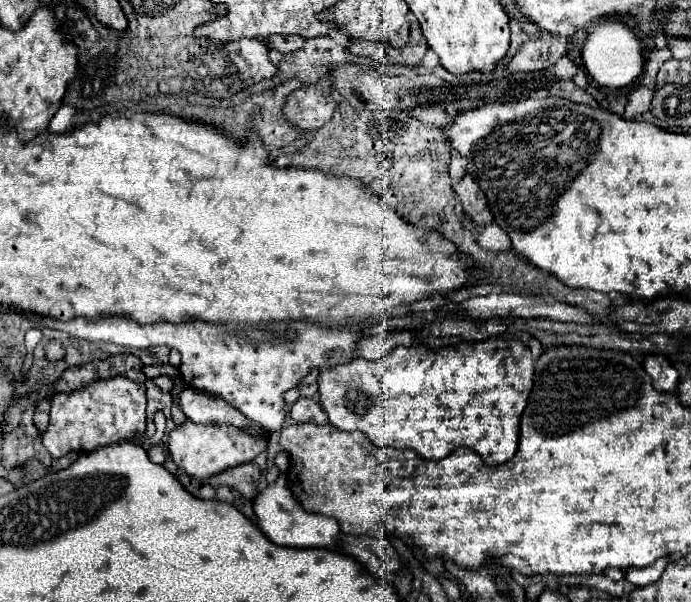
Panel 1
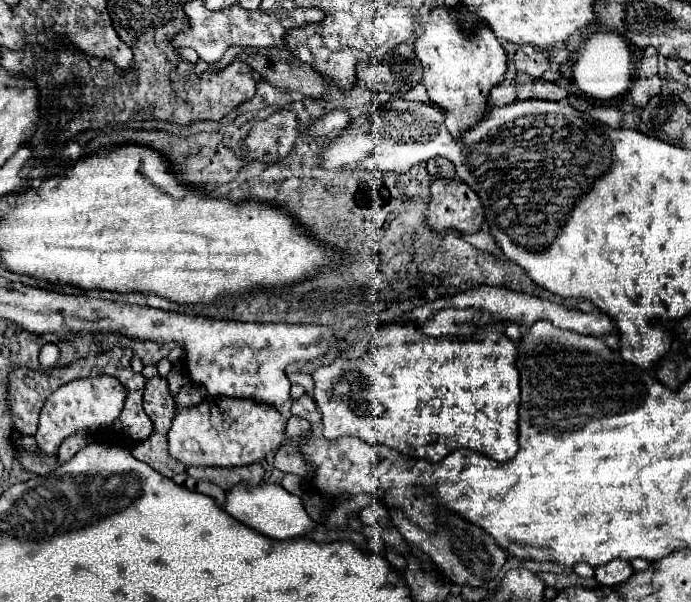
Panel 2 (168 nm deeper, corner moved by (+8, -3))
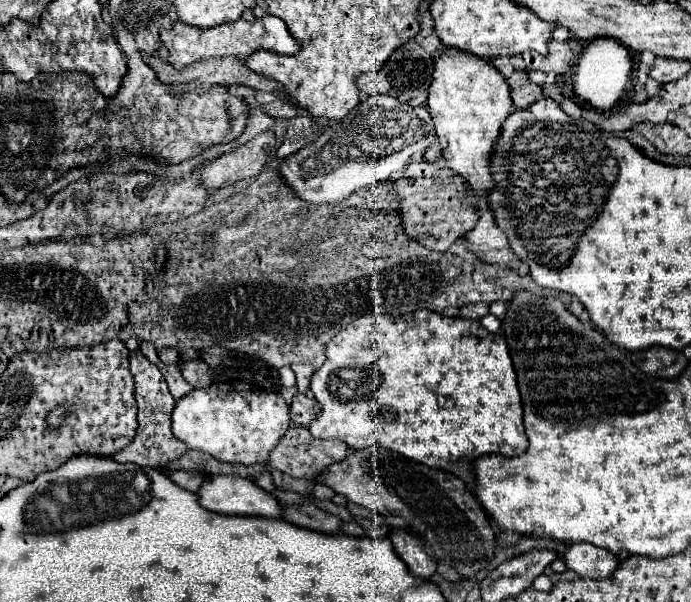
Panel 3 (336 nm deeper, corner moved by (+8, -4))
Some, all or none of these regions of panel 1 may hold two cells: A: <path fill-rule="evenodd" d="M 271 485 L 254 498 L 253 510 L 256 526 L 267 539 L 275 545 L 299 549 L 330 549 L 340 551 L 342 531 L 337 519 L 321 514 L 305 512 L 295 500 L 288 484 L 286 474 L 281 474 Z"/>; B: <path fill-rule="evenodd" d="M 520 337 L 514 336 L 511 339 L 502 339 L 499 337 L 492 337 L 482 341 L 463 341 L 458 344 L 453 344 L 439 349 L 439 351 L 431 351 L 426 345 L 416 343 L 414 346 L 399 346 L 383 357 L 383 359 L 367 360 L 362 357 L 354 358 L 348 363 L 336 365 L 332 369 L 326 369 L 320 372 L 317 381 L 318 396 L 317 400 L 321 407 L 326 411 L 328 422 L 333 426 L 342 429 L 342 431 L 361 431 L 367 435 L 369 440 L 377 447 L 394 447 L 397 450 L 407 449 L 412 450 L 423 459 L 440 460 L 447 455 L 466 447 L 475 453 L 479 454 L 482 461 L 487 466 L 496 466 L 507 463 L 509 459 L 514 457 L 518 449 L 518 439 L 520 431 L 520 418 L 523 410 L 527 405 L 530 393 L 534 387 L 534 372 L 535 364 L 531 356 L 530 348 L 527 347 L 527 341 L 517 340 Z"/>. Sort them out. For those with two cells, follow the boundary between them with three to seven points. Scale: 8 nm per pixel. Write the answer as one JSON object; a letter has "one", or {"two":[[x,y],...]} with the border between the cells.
{"A":"one","B":"one"}

